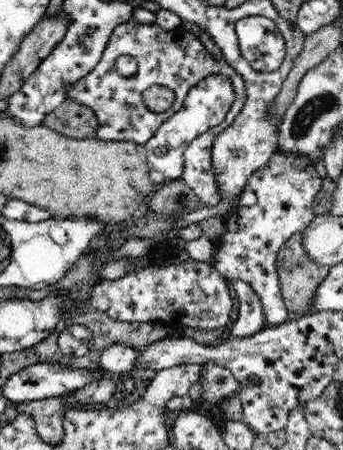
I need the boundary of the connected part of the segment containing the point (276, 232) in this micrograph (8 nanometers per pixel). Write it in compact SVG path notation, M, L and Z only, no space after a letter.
M277 150L267 161L267 165L259 168L248 179L247 186L257 195L256 203L253 206L238 206L224 216L223 221L226 232L222 242L214 248L212 265L227 281L227 284L233 284L234 280L241 279L251 285L251 288L255 290L261 299L269 326L287 323L291 318L281 294L276 258L281 246L295 233L302 233L314 219L315 216L311 206L313 206L313 200L315 200L317 192L321 192L323 180L317 174L315 165L305 155L283 153L283 151Z

